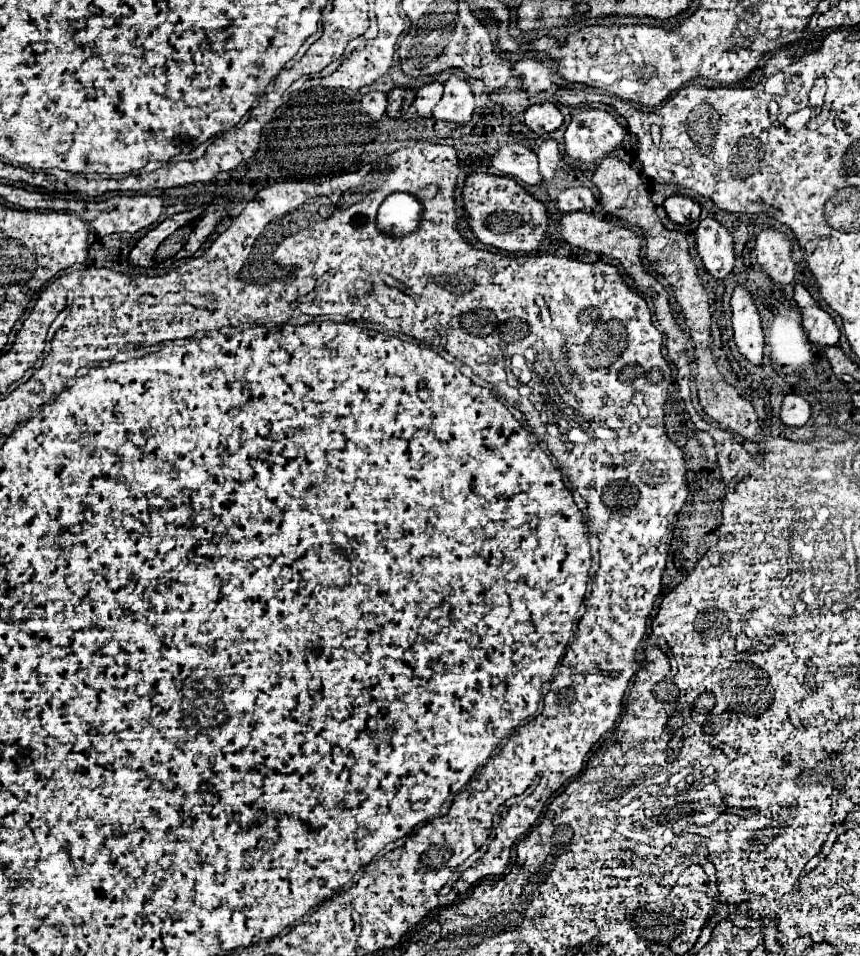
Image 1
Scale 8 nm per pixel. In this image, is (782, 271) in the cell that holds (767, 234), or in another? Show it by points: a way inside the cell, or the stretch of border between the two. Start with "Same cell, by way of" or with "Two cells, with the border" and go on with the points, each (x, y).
Same cell, by way of (774, 270)

